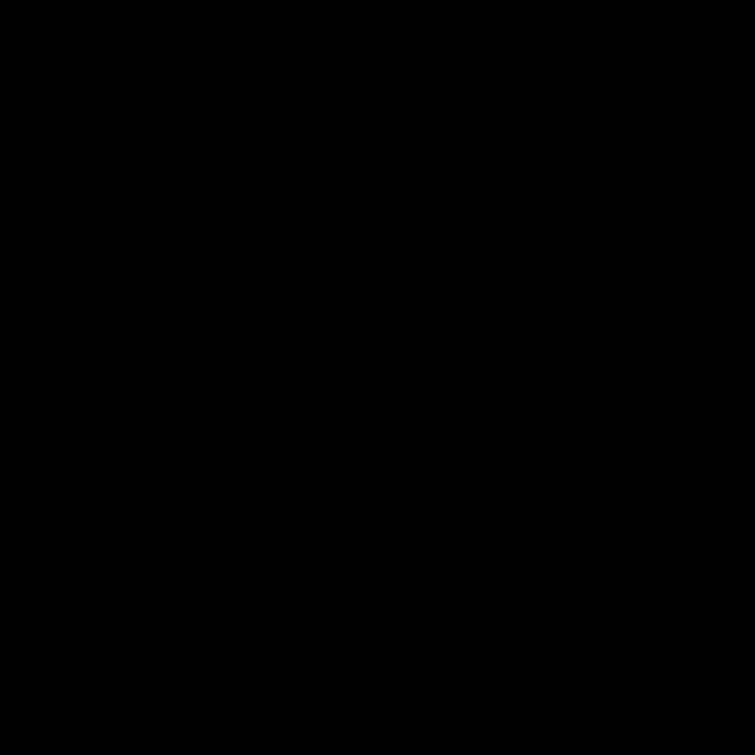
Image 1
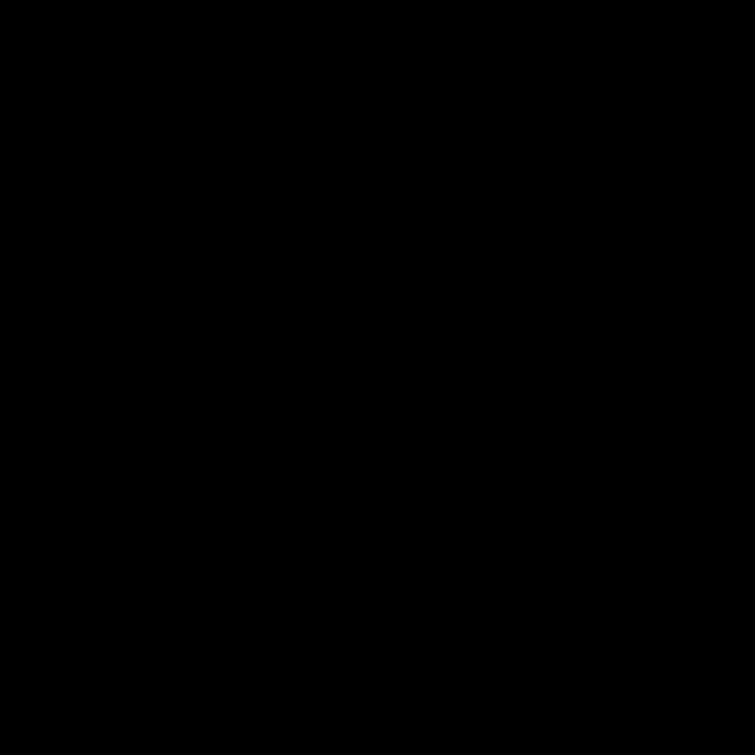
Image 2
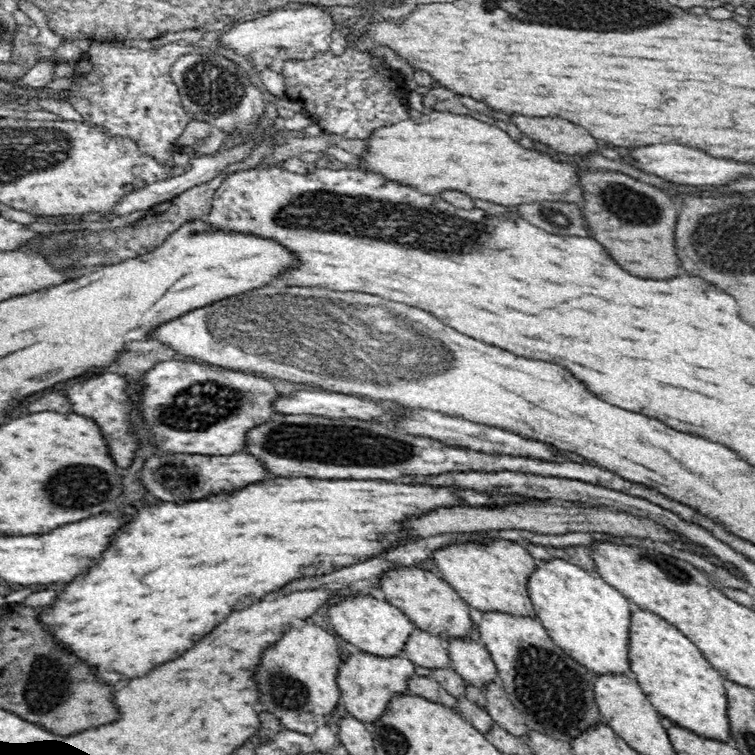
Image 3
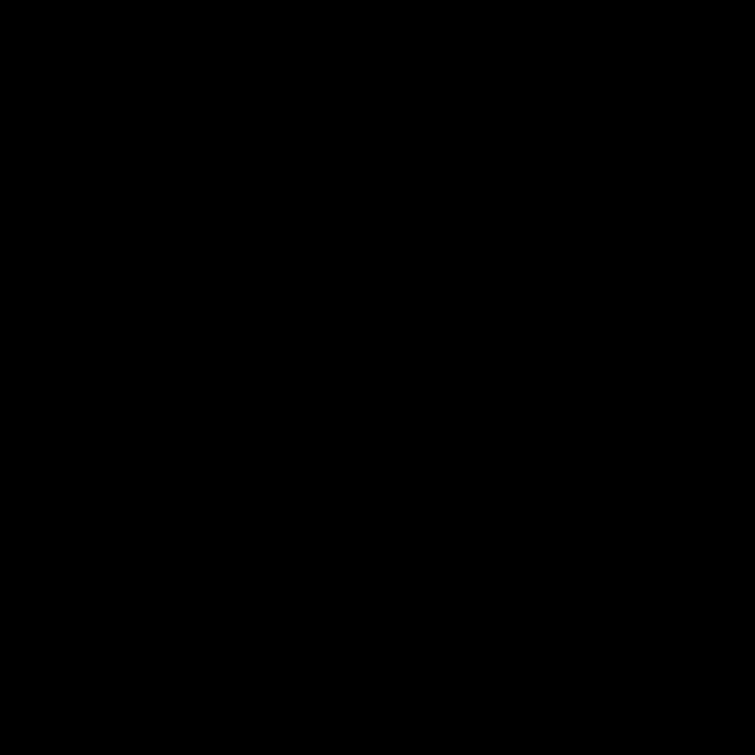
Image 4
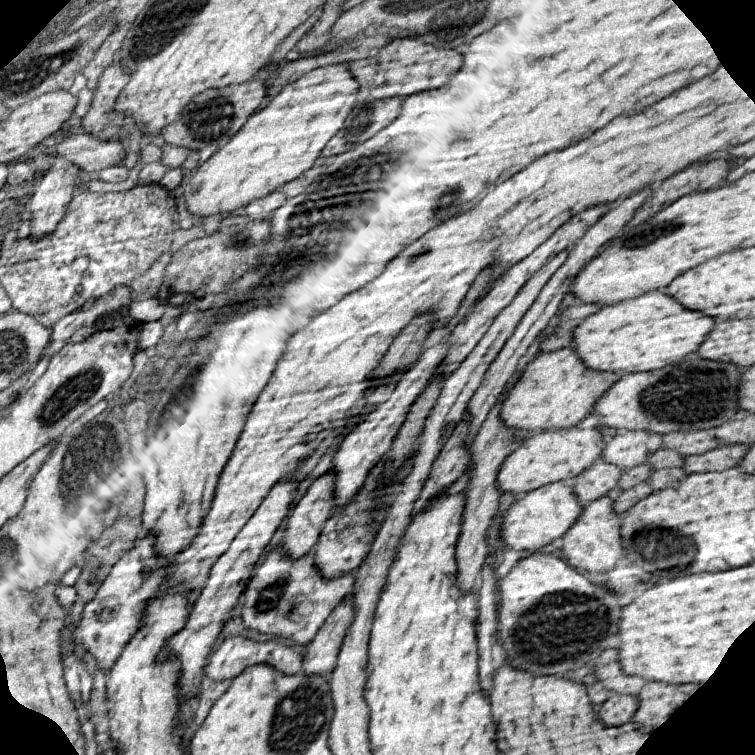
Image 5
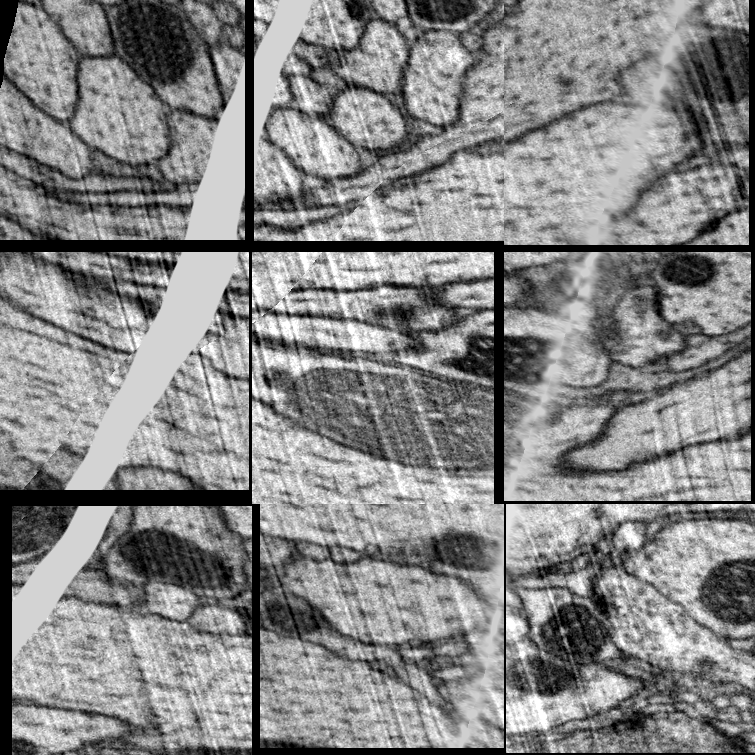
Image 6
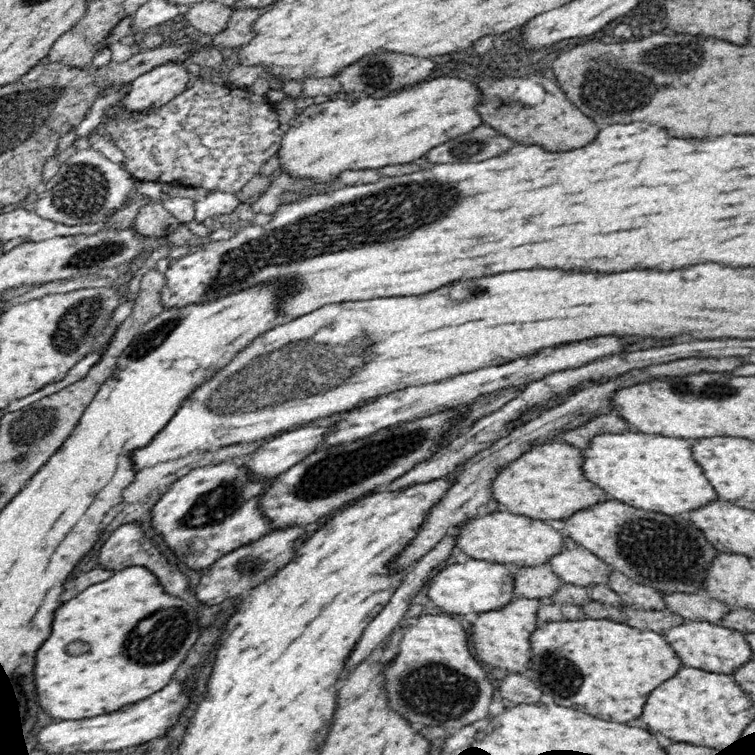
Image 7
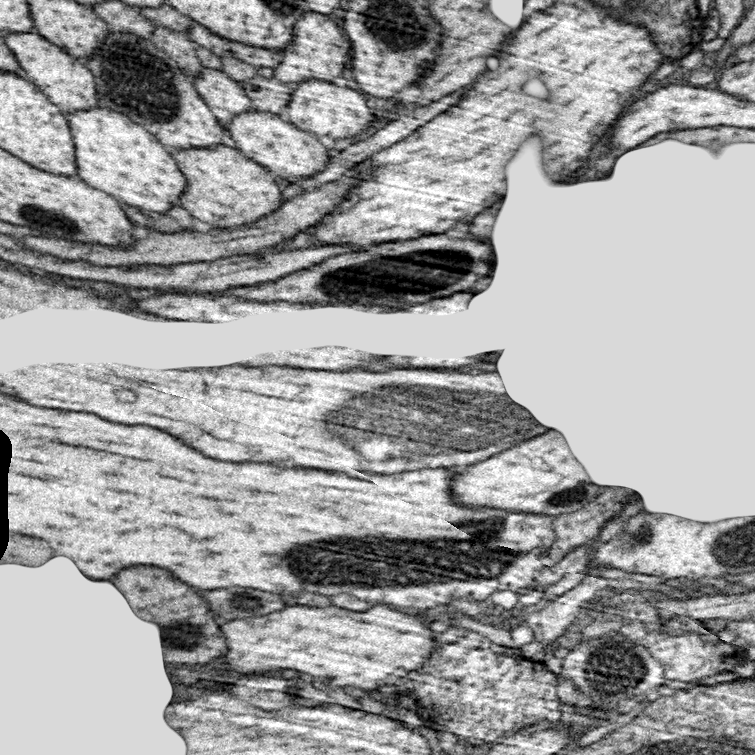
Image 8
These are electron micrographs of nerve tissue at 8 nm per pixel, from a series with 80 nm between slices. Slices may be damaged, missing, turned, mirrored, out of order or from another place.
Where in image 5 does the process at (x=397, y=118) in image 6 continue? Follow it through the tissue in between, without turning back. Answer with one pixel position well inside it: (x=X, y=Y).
(x=536, y=520)

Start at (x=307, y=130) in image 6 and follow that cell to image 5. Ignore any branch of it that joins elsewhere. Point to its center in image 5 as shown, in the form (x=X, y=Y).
(x=556, y=455)

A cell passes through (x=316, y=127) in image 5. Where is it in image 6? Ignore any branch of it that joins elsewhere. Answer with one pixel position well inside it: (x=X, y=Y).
(x=375, y=601)

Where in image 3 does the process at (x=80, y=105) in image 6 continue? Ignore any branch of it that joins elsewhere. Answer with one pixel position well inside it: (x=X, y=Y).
(x=590, y=620)

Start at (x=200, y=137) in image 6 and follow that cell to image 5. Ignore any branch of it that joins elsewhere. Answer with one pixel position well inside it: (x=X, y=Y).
(x=557, y=391)

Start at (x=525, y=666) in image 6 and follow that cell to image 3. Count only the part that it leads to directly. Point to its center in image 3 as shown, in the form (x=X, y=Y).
(x=266, y=41)

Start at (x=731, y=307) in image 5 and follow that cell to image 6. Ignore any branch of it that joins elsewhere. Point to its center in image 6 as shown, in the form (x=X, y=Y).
(x=30, y=48)

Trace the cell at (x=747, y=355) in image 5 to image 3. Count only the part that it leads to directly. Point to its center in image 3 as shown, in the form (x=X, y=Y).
(x=627, y=711)

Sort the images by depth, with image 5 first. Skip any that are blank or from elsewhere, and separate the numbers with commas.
5, 7, 8, 3, 6

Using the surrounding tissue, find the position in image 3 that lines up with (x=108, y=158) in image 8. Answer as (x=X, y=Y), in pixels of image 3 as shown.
(x=588, y=610)

